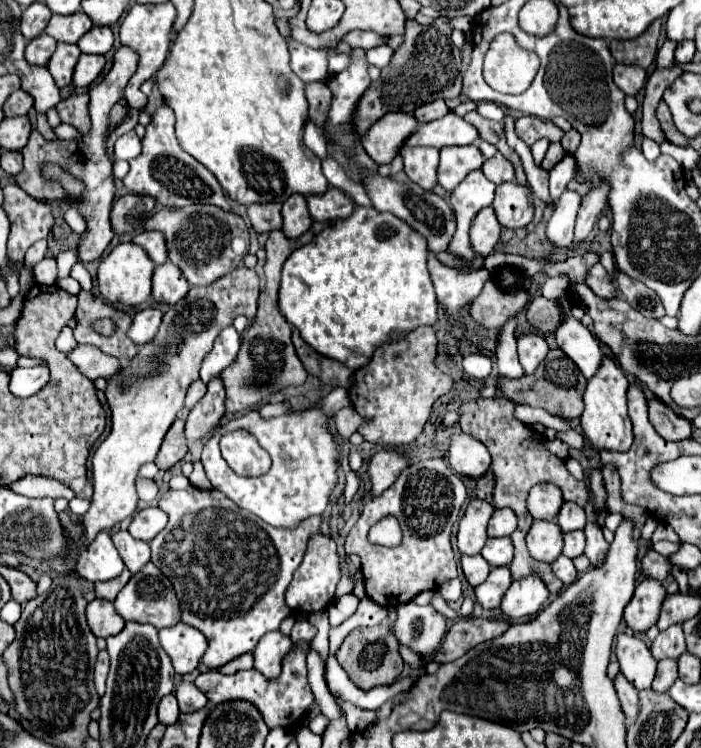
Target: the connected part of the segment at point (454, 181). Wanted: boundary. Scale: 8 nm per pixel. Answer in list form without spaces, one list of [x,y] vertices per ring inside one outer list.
[[[476,145],[462,147],[444,147],[440,151],[440,167],[438,167],[438,183],[446,191],[454,191],[458,183],[472,171],[482,167],[484,157]]]

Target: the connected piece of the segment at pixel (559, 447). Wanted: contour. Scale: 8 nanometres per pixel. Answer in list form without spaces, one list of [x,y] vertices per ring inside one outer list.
[[[560,439],[548,441],[546,447],[548,447],[548,451],[552,451],[554,455],[558,455],[560,459],[566,459],[566,457],[568,457],[568,449],[570,449],[570,447],[568,447],[564,441],[560,441]]]

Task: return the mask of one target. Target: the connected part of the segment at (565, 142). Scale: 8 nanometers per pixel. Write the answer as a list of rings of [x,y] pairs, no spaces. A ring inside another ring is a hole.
[[[576,129],[568,131],[568,133],[562,137],[562,147],[564,147],[564,151],[570,153],[570,155],[578,149],[578,143],[580,143],[580,135],[578,135]]]

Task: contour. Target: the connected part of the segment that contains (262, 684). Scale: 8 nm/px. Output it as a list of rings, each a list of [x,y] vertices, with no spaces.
[[[306,645],[294,647],[282,661],[282,675],[278,677],[278,681],[268,681],[256,669],[238,671],[234,675],[222,675],[220,671],[206,671],[196,677],[194,685],[210,699],[210,703],[218,705],[230,699],[246,699],[258,707],[268,727],[284,727],[292,731],[306,719],[308,707],[314,701],[312,689],[306,679],[306,655],[308,655]]]

